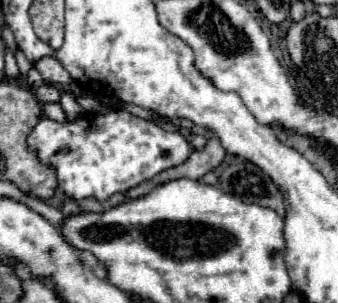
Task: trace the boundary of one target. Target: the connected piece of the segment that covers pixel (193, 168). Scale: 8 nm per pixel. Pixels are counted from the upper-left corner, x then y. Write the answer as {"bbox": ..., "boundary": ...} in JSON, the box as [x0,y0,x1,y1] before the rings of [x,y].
{"bbox":[152,138,226,184],"boundary":[[[210,138],[204,150],[192,152],[184,164],[160,172],[158,176],[152,178],[152,182],[154,184],[162,184],[162,182],[168,182],[168,180],[176,180],[176,178],[200,180],[206,172],[214,170],[224,160],[224,154],[226,152],[224,152],[220,140],[218,138]]]}

